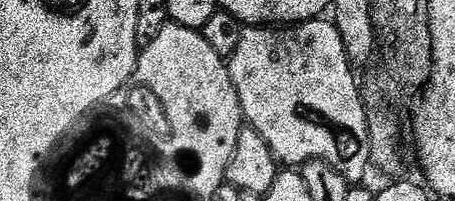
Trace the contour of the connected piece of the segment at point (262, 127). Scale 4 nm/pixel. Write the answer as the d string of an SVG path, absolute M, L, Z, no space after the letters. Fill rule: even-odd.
M311 20L309 22L295 22L293 24L275 24L272 26L246 26L240 36L240 45L236 48L236 52L229 55L228 65L230 75L232 76L232 84L238 93L238 99L242 105L243 119L255 130L257 137L265 142L266 147L271 152L279 152L286 146L286 130L290 134L310 134L306 146L310 152L316 152L317 157L323 158L328 164L332 164L332 168L336 168L336 172L340 172L340 176L344 176L346 181L351 184L358 184L363 181L366 170L371 169L370 165L370 141L368 140L368 120L366 119L366 103L364 101L363 91L358 91L358 82L354 79L356 73L355 67L352 65L350 58L344 52L344 40L340 40L340 32L334 27L333 21L330 20Z

